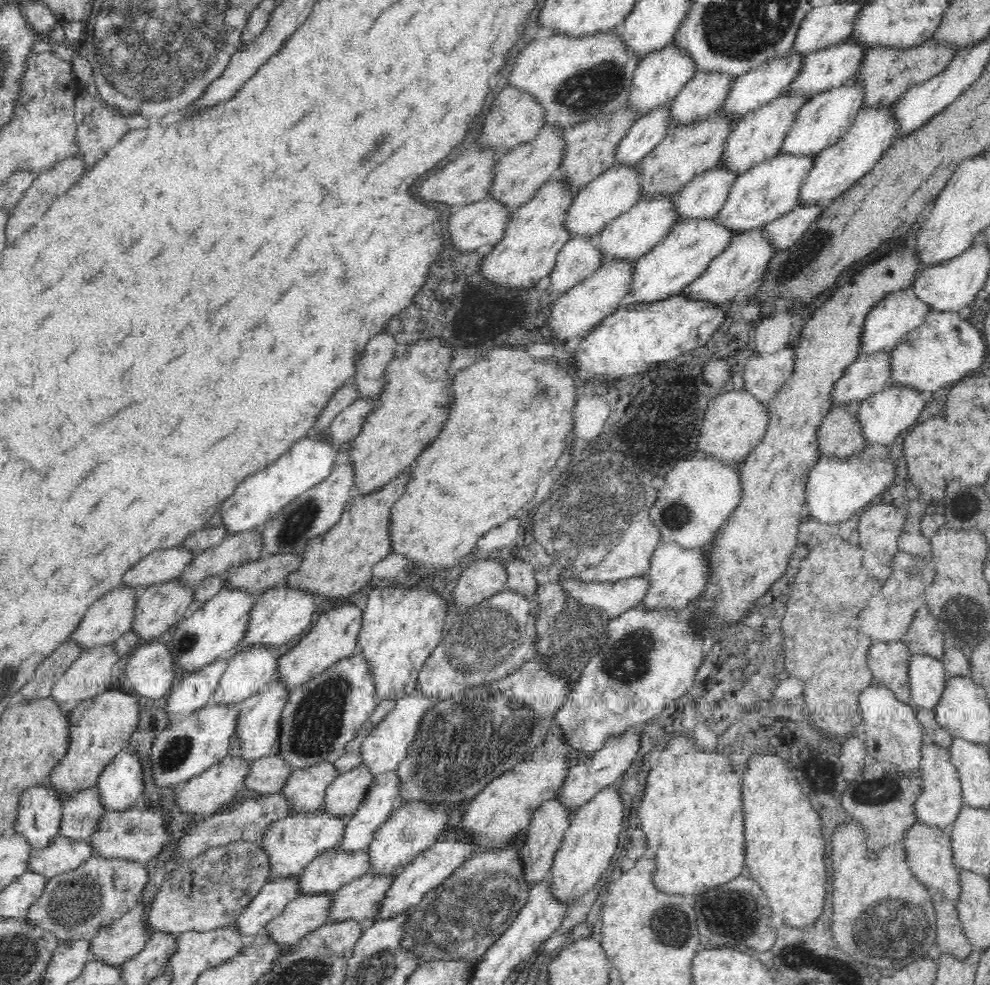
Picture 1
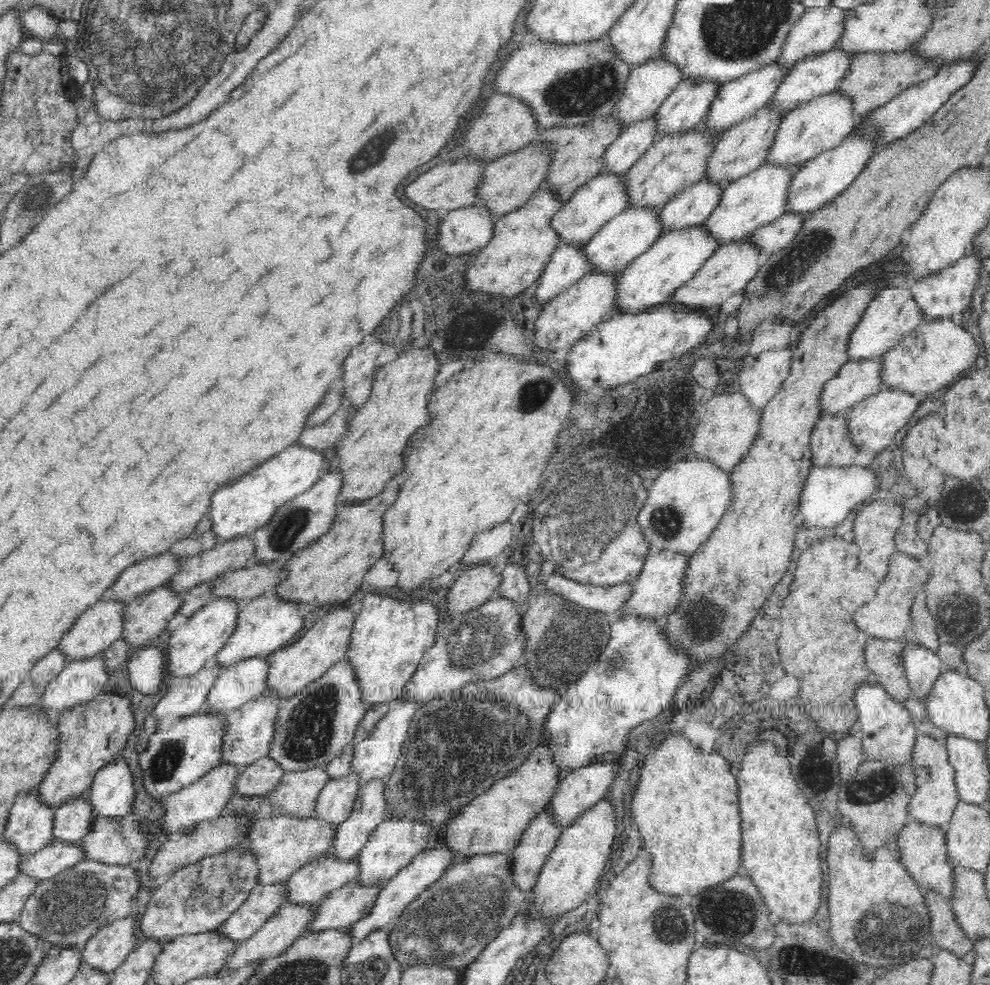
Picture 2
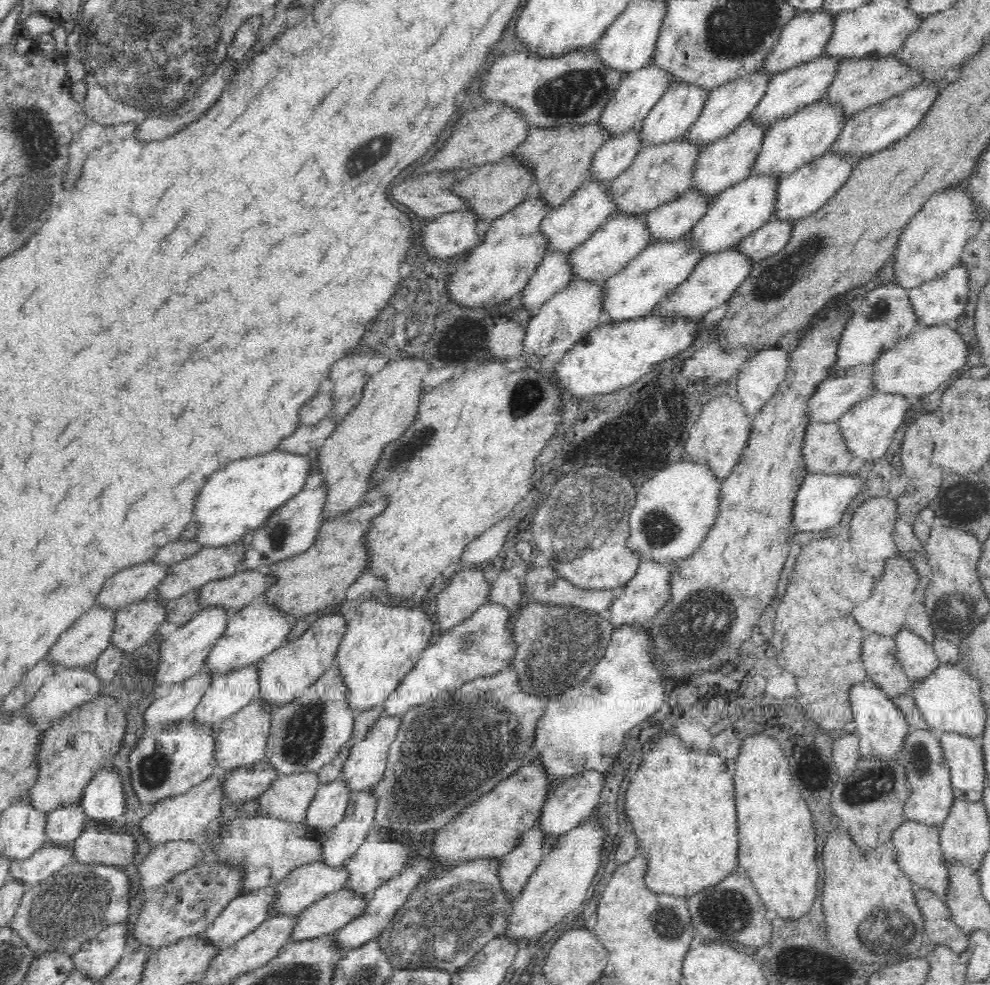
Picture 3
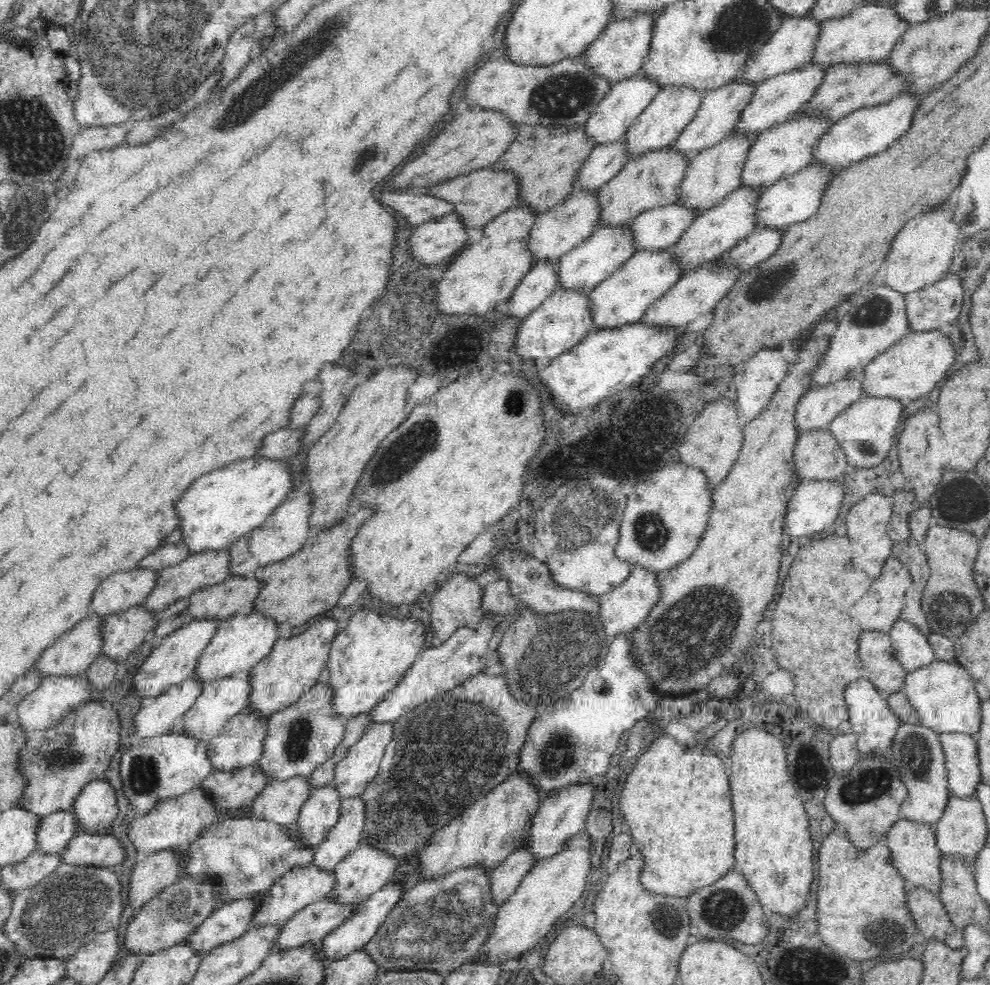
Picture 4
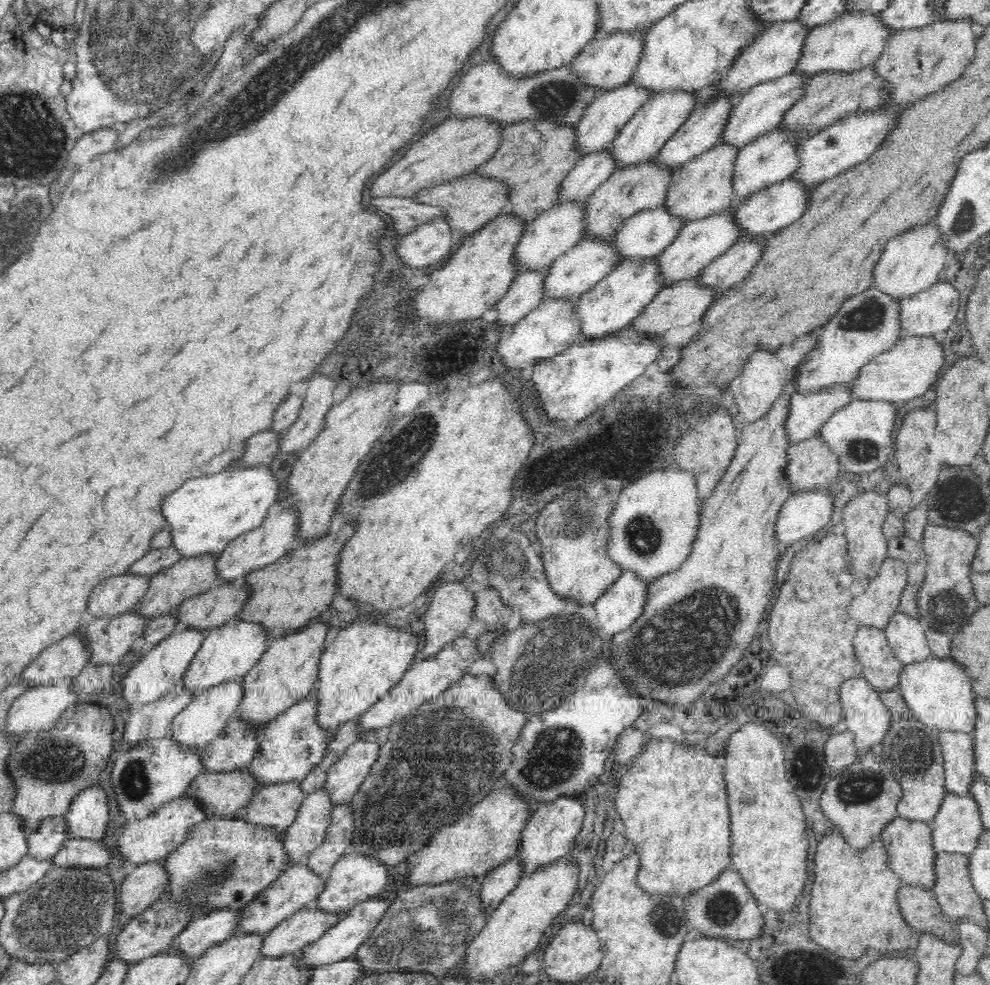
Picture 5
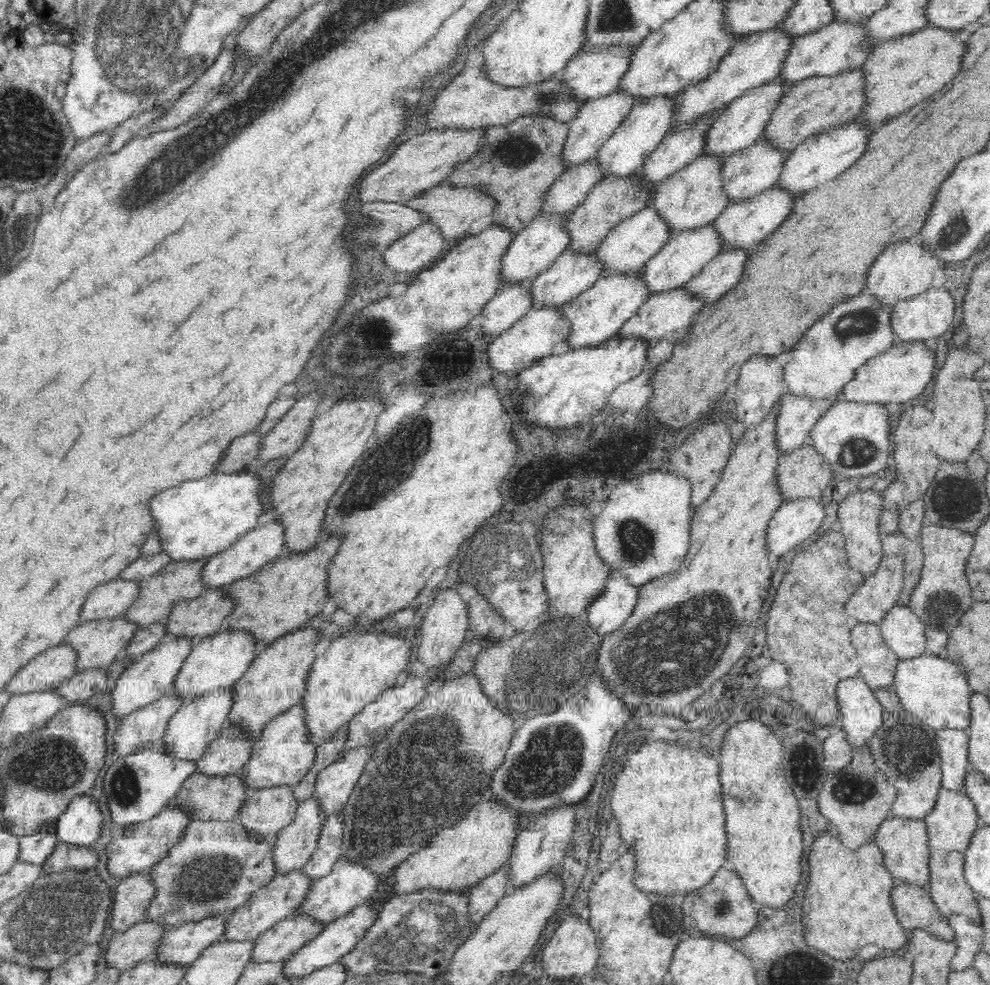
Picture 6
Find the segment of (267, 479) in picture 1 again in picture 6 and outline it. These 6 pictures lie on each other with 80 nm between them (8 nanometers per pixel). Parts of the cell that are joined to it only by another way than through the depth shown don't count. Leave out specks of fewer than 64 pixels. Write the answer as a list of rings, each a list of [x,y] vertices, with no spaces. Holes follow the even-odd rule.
[[[242,470],[232,474],[212,474],[202,480],[188,480],[154,494],[150,498],[150,516],[161,552],[170,562],[206,559],[224,552],[258,524],[263,511],[260,489],[263,489],[260,475]]]

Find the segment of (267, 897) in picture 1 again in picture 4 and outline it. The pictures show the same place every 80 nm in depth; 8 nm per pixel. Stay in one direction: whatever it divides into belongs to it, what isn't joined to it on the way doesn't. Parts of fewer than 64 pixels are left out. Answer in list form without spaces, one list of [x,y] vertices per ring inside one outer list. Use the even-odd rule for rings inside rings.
[[[257,900],[228,902],[214,909],[184,940],[196,954],[204,955],[214,947],[240,938],[248,928]]]

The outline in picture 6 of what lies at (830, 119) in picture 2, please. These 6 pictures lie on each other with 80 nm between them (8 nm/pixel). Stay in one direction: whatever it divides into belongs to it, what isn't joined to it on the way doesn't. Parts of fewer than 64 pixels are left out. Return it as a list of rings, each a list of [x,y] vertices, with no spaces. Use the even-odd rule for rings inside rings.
[[[756,141],[748,148],[726,157],[723,159],[724,164],[722,164],[720,170],[721,186],[726,197],[730,202],[739,202],[774,188],[776,178],[782,172],[782,164],[784,164],[785,158],[785,152],[780,152],[773,146],[764,145],[761,141]]]

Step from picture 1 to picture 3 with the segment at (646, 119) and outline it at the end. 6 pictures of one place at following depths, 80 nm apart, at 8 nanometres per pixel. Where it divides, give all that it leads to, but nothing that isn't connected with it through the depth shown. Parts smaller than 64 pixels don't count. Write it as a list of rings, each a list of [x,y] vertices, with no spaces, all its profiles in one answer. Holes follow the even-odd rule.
[[[636,128],[626,130],[622,136],[603,142],[592,155],[590,178],[598,185],[609,186],[632,164],[636,153],[642,148]]]

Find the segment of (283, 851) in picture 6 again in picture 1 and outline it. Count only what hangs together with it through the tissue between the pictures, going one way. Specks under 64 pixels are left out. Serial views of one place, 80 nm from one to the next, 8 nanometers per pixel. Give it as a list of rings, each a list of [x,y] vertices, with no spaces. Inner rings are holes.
[[[357,766],[346,774],[337,775],[324,793],[321,809],[338,820],[346,820],[360,804],[371,782],[371,774],[365,766]]]

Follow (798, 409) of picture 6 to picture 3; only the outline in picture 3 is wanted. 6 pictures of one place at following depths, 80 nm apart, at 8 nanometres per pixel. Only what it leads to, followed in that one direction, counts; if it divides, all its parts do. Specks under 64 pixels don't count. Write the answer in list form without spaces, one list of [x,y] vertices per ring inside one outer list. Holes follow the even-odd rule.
[[[871,365],[847,369],[840,378],[824,379],[805,402],[808,424],[836,423],[860,399],[874,393],[871,388]]]

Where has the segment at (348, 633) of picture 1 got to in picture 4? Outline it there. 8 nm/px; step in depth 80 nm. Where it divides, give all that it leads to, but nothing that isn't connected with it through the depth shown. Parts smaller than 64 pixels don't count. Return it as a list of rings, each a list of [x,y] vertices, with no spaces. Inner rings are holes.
[[[333,618],[322,619],[308,627],[300,635],[282,635],[270,650],[270,654],[256,663],[248,672],[248,707],[258,717],[270,718],[287,706],[294,704],[316,683],[323,679],[332,639],[338,634]]]

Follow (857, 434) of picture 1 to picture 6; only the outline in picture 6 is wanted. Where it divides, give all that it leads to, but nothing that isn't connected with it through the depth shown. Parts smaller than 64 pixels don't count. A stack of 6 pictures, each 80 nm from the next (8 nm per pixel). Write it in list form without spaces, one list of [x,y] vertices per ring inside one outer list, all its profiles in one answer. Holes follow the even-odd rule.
[[[808,445],[780,455],[773,474],[778,494],[785,502],[820,498],[833,477],[830,465]]]

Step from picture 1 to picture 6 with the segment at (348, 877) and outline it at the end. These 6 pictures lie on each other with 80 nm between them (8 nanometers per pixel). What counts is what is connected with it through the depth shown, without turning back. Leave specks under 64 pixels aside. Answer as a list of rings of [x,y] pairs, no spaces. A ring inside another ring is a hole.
[[[294,870],[290,874],[275,875],[262,888],[255,890],[250,898],[236,910],[225,917],[223,922],[224,934],[221,940],[228,942],[253,942],[265,930],[272,928],[282,919],[289,918],[303,901],[304,895],[310,886],[312,879],[304,876],[300,870]]]

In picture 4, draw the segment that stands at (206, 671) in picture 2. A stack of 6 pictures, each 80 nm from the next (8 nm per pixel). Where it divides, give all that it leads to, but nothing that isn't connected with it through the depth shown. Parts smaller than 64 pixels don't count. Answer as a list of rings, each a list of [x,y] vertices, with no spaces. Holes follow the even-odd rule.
[[[189,677],[162,695],[145,701],[134,716],[134,740],[164,736],[167,729],[176,726],[181,715],[192,708],[202,685]]]

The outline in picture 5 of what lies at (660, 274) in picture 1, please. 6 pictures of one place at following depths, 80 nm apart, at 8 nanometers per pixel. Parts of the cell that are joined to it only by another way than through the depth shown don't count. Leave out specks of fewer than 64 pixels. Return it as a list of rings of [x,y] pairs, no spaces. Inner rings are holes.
[[[655,258],[650,260],[626,260],[601,278],[590,290],[579,295],[574,301],[574,311],[579,320],[580,334],[584,341],[600,340],[628,328],[629,322],[638,316],[646,304],[652,302],[654,295],[664,286],[655,278],[657,266]]]

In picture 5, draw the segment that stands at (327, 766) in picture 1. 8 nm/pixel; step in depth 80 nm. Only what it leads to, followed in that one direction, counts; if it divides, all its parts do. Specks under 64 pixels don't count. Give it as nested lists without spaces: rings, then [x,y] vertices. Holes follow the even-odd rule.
[[[284,782],[258,787],[248,805],[241,811],[241,819],[261,828],[271,828],[282,834],[292,824],[305,795],[300,791],[300,782]]]

